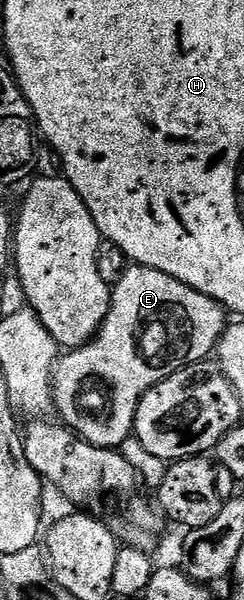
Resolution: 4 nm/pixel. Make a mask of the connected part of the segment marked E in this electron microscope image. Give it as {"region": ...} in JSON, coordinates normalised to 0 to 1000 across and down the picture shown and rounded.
{"region":[[[553,442],[529,447],[459,478],[451,515],[410,545],[410,557],[348,578],[250,590],[213,620],[225,690],[250,692],[234,693],[279,717],[311,720],[389,745],[504,747],[504,738],[533,732],[557,710],[574,662],[746,613],[840,603],[881,587],[926,543],[918,513],[861,495],[779,482],[779,475],[648,448]]]}

